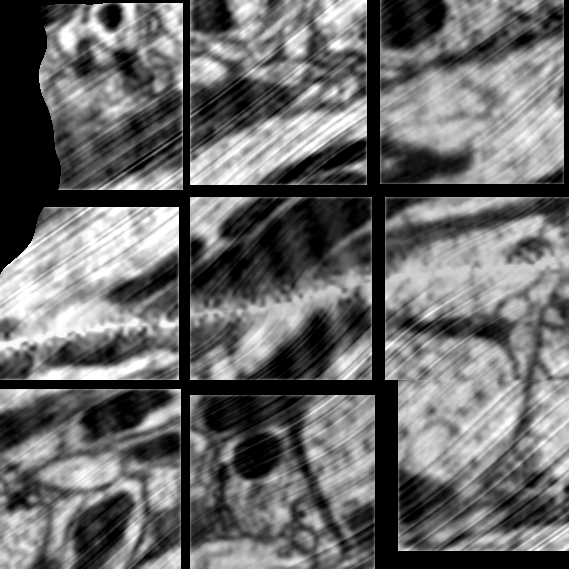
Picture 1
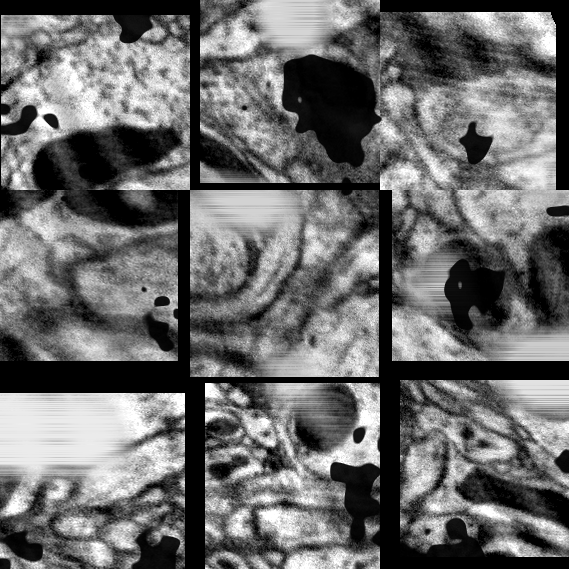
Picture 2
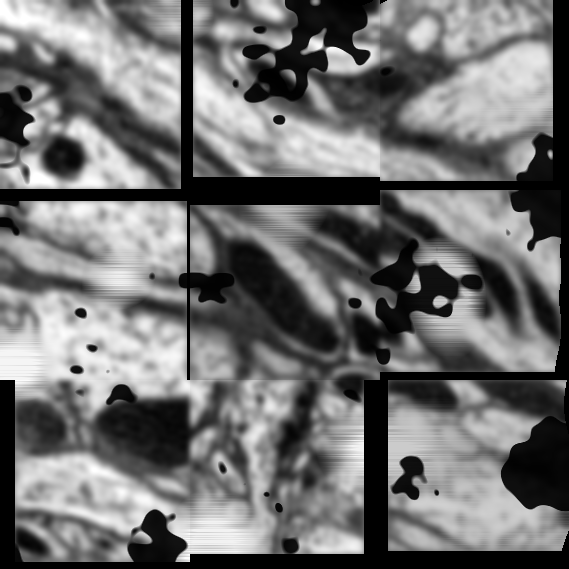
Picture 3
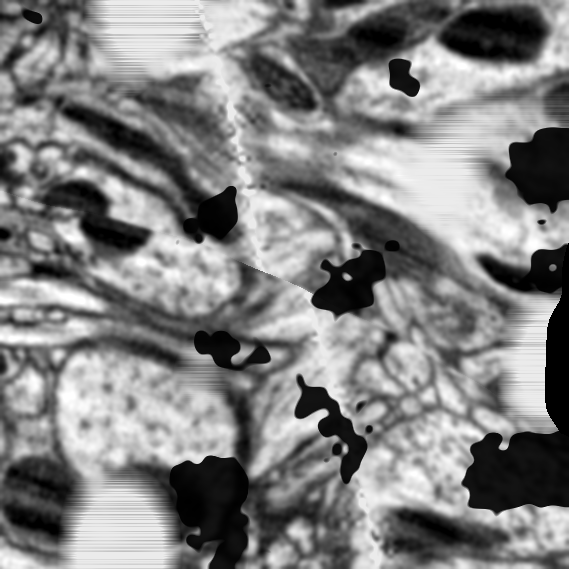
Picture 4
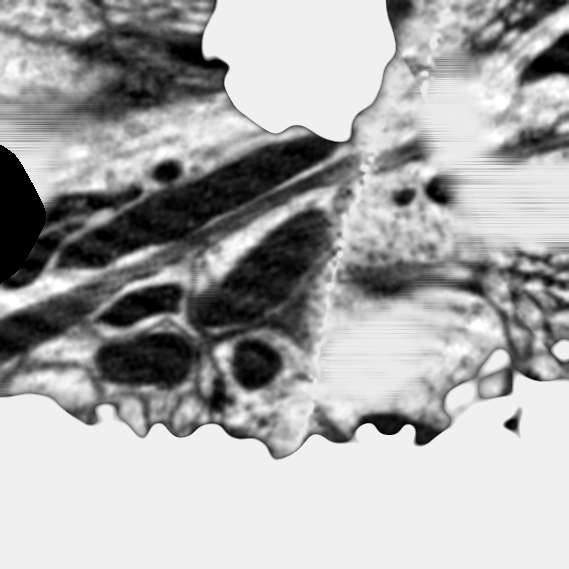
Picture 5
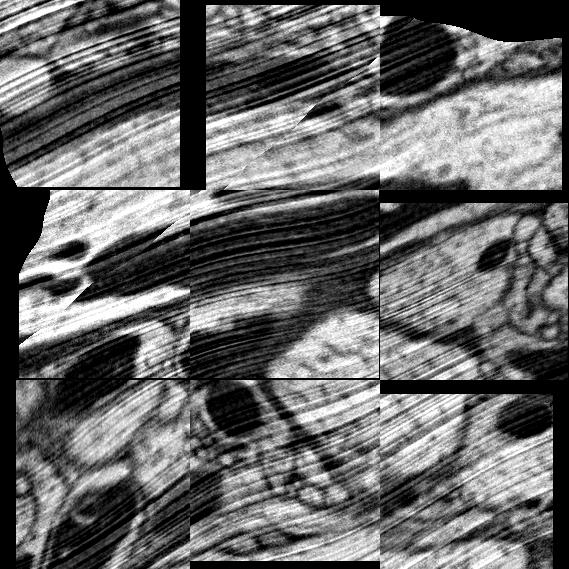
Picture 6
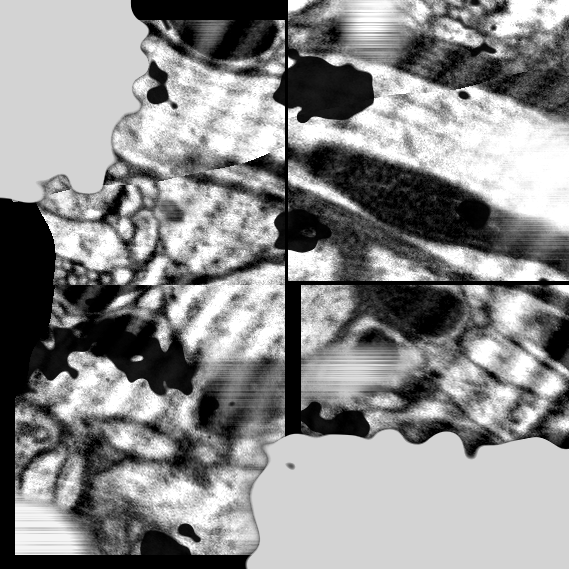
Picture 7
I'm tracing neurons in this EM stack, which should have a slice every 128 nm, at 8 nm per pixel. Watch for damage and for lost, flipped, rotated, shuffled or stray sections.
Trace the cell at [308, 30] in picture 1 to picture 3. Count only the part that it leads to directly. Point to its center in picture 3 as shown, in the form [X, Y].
[263, 7]

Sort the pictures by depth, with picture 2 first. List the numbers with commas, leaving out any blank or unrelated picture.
2, 4, 3, 5, 1, 6, 7

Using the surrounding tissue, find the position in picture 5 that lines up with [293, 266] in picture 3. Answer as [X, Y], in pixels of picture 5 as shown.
[264, 230]

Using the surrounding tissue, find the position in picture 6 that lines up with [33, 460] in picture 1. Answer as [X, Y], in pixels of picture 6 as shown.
[35, 417]

